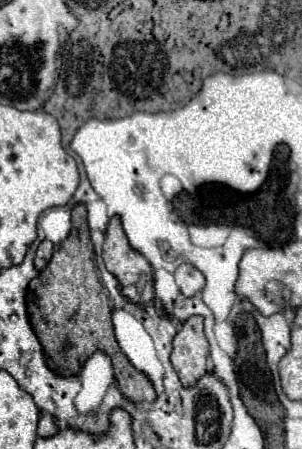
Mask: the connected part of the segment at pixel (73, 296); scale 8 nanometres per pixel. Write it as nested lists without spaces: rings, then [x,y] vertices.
[[[76,204],[72,208],[72,230],[70,236],[56,246],[54,256],[50,258],[48,266],[30,282],[30,290],[38,296],[38,308],[44,316],[44,324],[40,324],[38,338],[44,346],[44,352],[50,360],[50,368],[60,372],[62,376],[76,374],[76,366],[82,366],[84,360],[94,350],[104,350],[114,364],[116,382],[122,394],[140,404],[140,402],[154,402],[156,390],[148,376],[140,370],[136,370],[130,360],[122,354],[116,338],[114,338],[114,326],[110,320],[110,304],[108,294],[104,292],[104,286],[98,278],[96,264],[94,264],[94,248],[90,240],[90,228],[86,222],[86,206]]]

